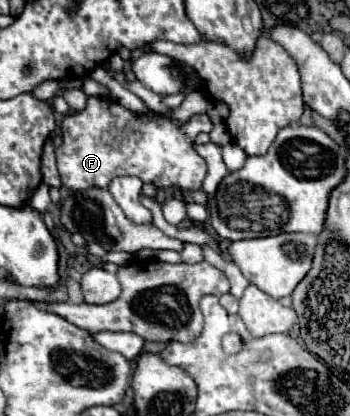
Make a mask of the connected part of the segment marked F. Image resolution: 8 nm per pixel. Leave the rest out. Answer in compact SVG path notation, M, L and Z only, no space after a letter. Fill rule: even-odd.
M88 98L88 106L82 112L74 112L68 114L62 122L62 146L56 150L56 158L58 158L58 172L62 178L62 184L70 190L82 190L82 188L108 188L110 180L114 180L116 176L138 176L144 182L152 182L158 188L174 188L174 196L182 198L182 194L186 190L198 190L202 186L202 180L206 176L206 162L200 154L194 152L192 142L196 138L196 134L200 132L209 133L212 130L212 122L206 114L197 114L192 116L190 122L186 126L176 126L170 120L164 118L156 118L152 114L148 116L136 116L134 112L126 110L124 106L120 106L118 102L114 102L112 98ZM120 136L126 136L126 142L118 142ZM128 142L136 142L136 146L128 146L128 154L122 152L122 148Z

